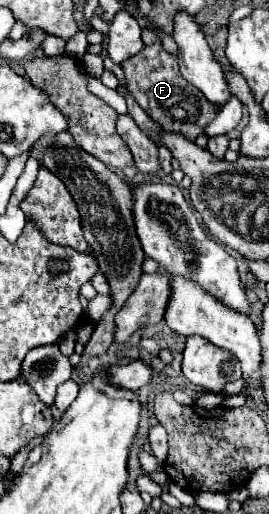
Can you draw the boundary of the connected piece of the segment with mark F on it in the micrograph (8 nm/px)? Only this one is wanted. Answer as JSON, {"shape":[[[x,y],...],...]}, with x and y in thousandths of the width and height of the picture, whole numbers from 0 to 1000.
{"shape":[[[602,86],[543,89],[498,113],[454,121],[454,136],[468,144],[476,175],[506,191],[506,198],[543,214],[543,222],[602,245],[617,257],[677,261],[699,272],[729,272],[729,265],[758,261],[766,241],[803,230],[803,210],[751,187],[751,179],[706,160],[691,160],[662,136],[662,113],[625,105]]]}

